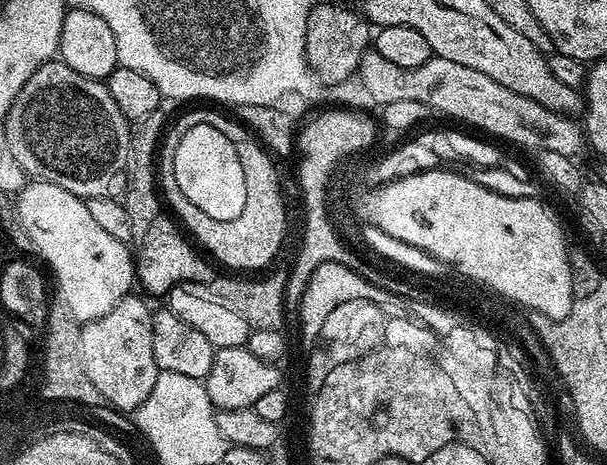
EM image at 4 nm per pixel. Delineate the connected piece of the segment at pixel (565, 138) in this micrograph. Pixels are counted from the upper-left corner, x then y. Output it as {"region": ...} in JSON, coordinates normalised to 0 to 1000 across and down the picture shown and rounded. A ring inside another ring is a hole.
{"region":[[[610,110],[601,114],[595,129],[593,166],[596,187],[623,217],[621,226],[628,230],[649,219],[690,217],[700,222],[715,245],[728,243],[733,252],[768,260],[769,267],[781,269],[783,275],[794,277],[796,284],[807,286],[825,303],[840,303],[845,312],[860,312],[862,318],[880,320],[880,325],[914,325],[919,333],[949,340],[951,327],[957,318],[962,323],[967,312],[959,271],[952,262],[949,269],[942,249],[916,243],[911,234],[881,222],[881,213],[868,213],[848,196],[835,196],[829,178],[815,178],[815,170],[796,161],[796,153],[783,153],[783,144],[763,144],[763,135],[743,135],[743,127],[713,120],[708,131],[697,135],[697,144],[656,144],[652,135],[631,127],[631,118]]]}

